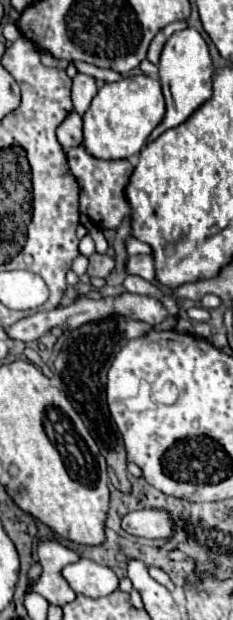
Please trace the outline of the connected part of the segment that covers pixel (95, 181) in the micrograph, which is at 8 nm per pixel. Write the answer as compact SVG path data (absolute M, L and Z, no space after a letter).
M84 146L66 150L70 172L80 186L80 212L90 216L100 230L114 230L120 226L124 216L130 214L130 204L126 202L126 182L134 170L130 160L98 160L86 152Z

